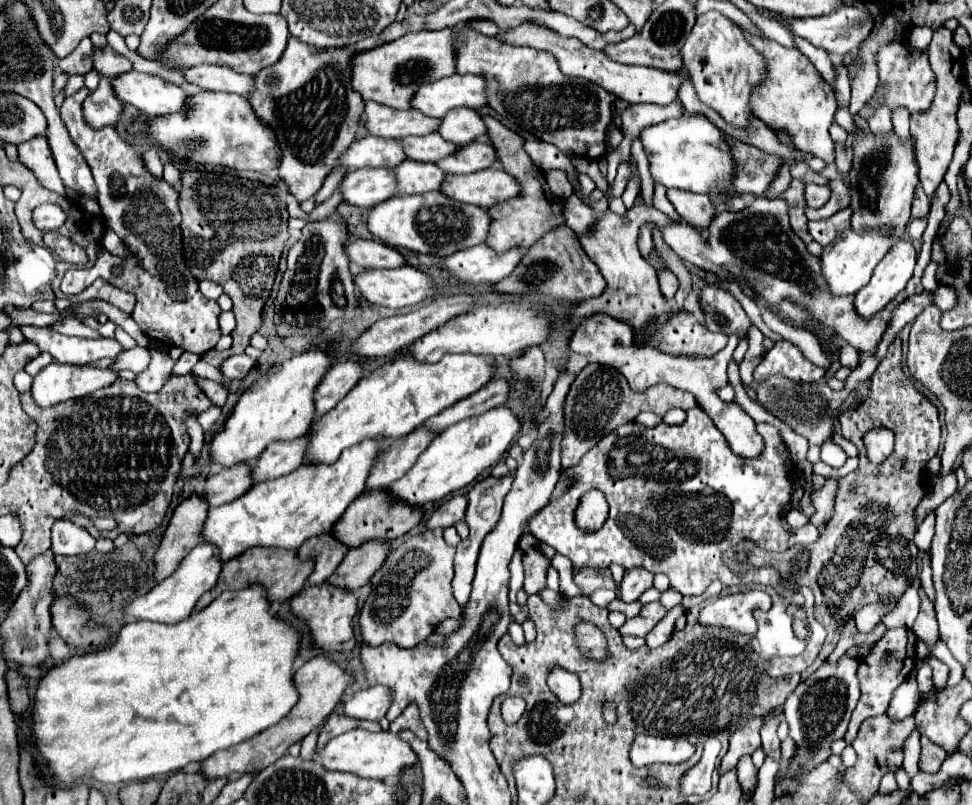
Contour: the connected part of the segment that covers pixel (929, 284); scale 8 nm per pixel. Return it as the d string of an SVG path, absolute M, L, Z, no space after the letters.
M930 263L926 269L924 269L924 275L922 275L922 285L926 291L932 291L938 287L936 279L934 279L934 273L936 273L936 263Z

